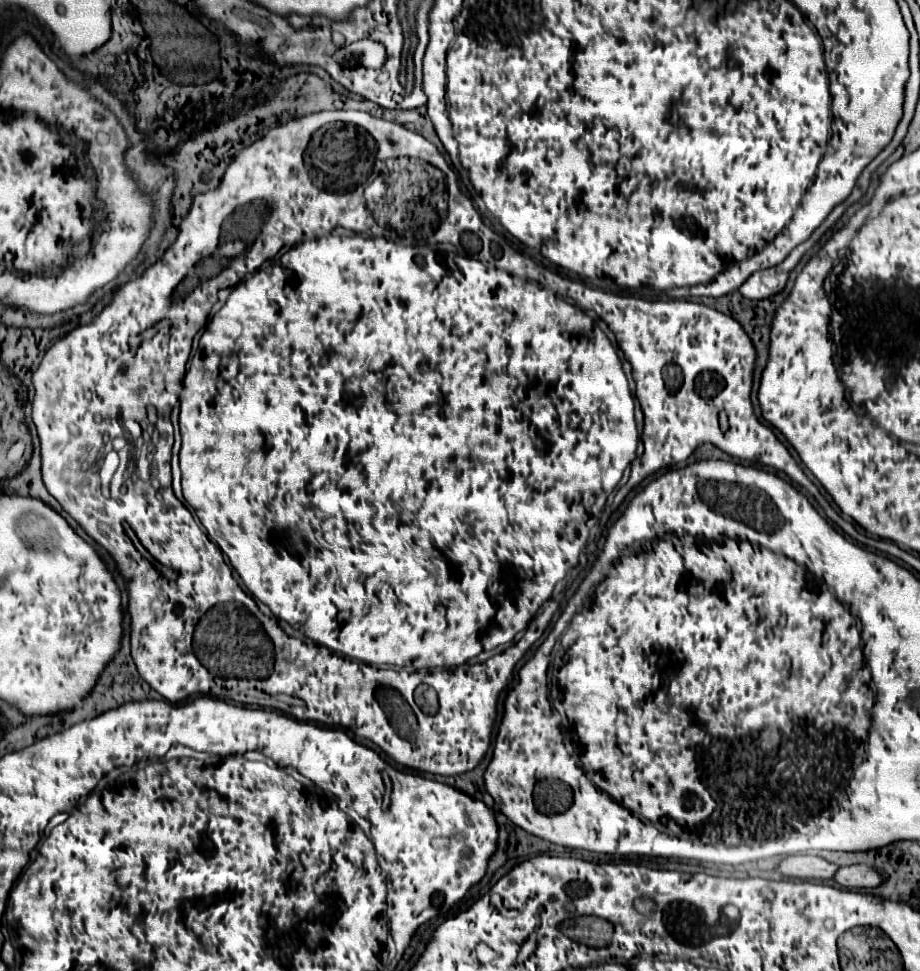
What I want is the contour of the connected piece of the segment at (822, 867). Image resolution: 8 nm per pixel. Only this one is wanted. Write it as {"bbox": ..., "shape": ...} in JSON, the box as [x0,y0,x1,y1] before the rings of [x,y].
{"bbox":[779,856,839,880],"shape":[[[787,856],[779,864],[779,872],[791,878],[801,878],[801,880],[831,880],[835,878],[835,872],[839,866],[819,858],[819,856]]]}

